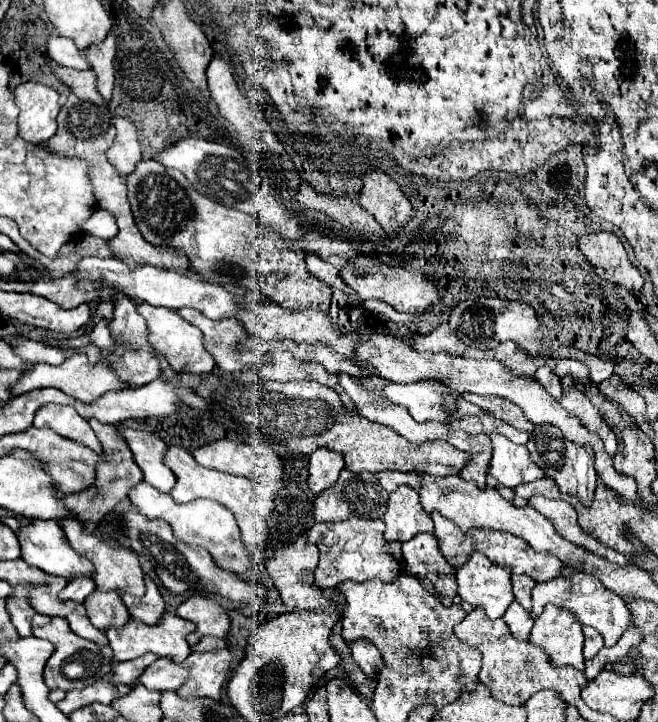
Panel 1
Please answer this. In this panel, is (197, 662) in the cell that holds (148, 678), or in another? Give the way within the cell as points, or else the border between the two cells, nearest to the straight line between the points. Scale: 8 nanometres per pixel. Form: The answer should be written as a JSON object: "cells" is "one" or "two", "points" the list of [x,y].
{"cells":"two","points":[[177,692],[178,688],[181,688],[181,685],[185,683],[185,681],[189,678],[189,668],[184,664],[184,662]]}

